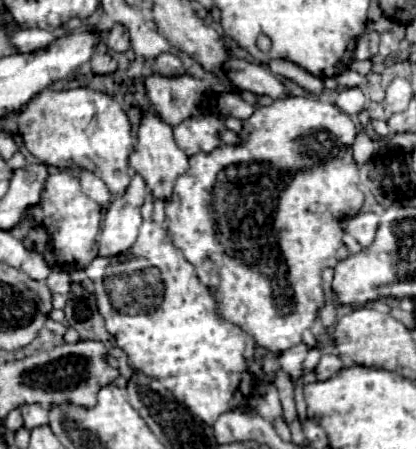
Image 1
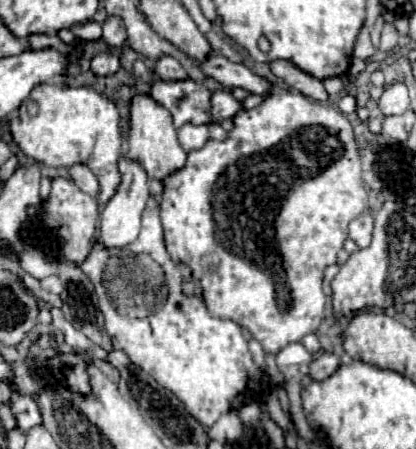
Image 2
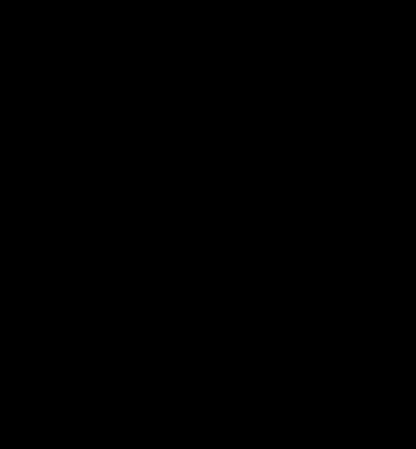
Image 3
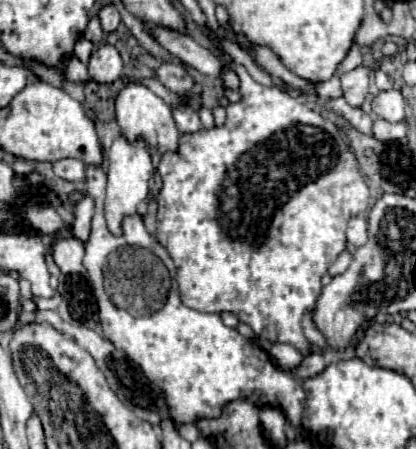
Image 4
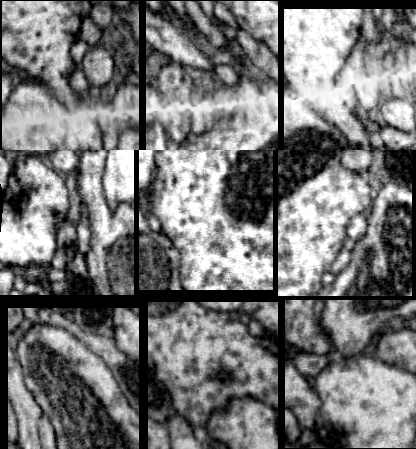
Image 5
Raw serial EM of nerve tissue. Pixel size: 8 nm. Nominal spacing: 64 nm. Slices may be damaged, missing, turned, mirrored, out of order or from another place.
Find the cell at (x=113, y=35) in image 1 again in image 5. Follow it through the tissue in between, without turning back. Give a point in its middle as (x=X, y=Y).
(x=102, y=14)

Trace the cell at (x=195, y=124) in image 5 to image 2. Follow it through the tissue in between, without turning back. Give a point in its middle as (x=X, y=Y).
(x=190, y=102)

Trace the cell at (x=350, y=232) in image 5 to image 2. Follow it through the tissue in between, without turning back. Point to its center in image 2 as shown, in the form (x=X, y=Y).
(x=361, y=229)

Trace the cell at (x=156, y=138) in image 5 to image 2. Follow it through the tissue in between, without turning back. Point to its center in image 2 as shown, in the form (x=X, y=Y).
(x=122, y=217)

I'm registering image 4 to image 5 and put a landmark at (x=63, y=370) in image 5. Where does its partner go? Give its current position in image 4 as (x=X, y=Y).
(x=49, y=363)

